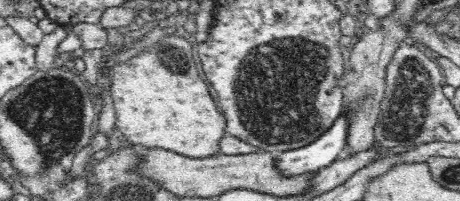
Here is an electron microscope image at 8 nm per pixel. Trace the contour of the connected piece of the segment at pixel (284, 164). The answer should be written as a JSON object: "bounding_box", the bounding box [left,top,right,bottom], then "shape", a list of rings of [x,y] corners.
{"bounding_box":[273,104,350,175],"shape":[[[343,104],[342,112],[337,116],[335,123],[313,142],[282,153],[273,152],[279,171],[283,171],[283,175],[301,175],[309,171],[317,172],[320,168],[329,166],[331,162],[339,159],[343,148],[347,146],[349,128],[350,116]]]}

